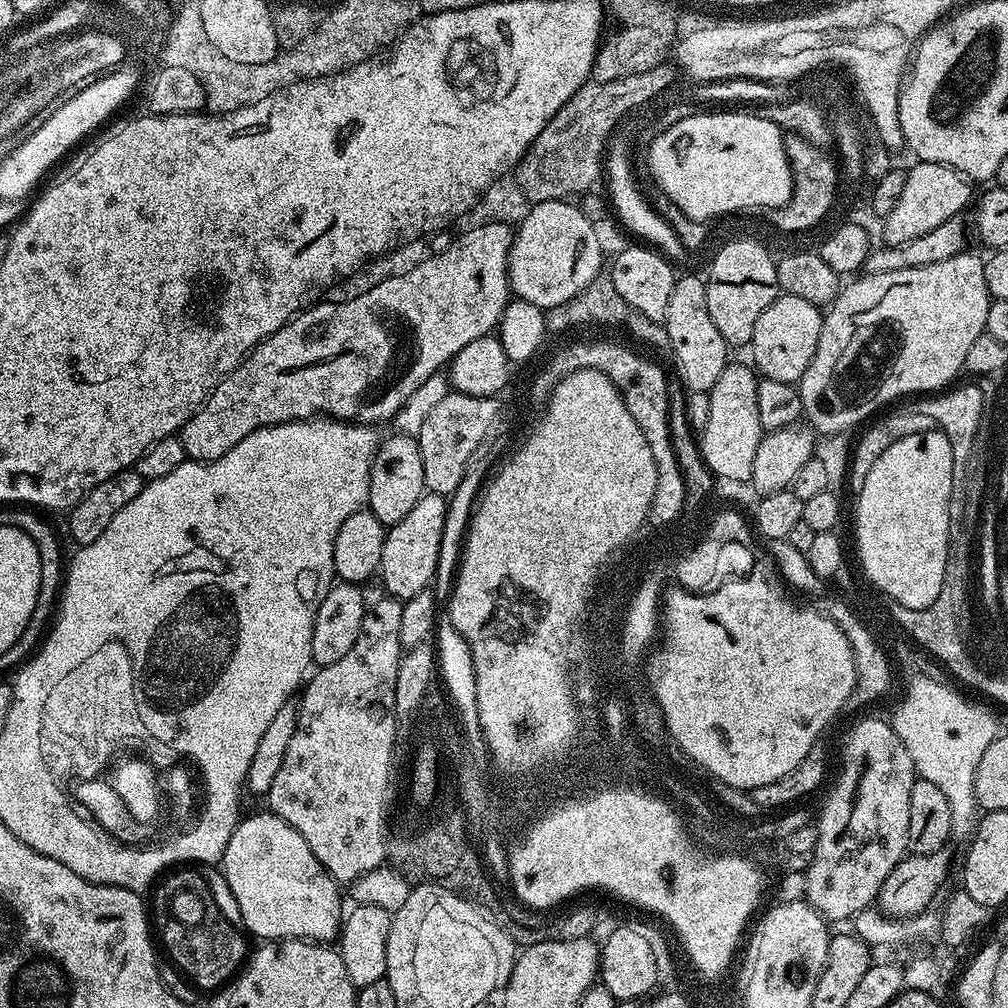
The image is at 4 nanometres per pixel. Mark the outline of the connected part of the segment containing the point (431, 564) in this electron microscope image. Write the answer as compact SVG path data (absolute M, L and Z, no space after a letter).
M425 491L424 496L418 498L414 510L410 510L402 522L385 531L378 580L380 576L387 595L403 602L429 587L428 583L435 578L436 567L440 564L440 547L444 544L444 527L448 524L448 504L445 497Z

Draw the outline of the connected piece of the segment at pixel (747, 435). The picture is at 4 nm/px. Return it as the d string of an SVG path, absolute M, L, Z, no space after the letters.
M729 362L706 396L708 417L704 420L704 433L699 433L698 443L713 477L752 479L754 454L758 454L762 429L758 418L758 376L745 364Z

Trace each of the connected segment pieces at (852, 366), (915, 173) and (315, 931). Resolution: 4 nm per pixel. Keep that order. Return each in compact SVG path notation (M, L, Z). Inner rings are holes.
M965 250L954 258L946 258L946 262L934 262L934 266L890 270L886 274L874 274L873 272L860 274L853 279L857 279L853 284L845 283L841 287L840 293L831 304L827 305L826 311L823 313L822 330L818 334L818 350L814 350L814 358L810 362L810 366L806 366L806 374L802 374L802 378L798 381L804 416L807 423L817 433L825 432L828 436L836 436L839 432L848 432L855 424L861 423L860 425L863 425L869 418L875 417L881 411L879 408L883 404L888 404L891 400L898 399L899 396L908 396L911 392L932 394L937 390L947 389L955 381L952 379L958 374L961 375L971 344L979 336L985 335L986 314L990 303L990 297L986 290L986 278L984 277L984 260L981 257L971 256L970 252Z
M916 162L913 168L906 171L906 186L888 216L883 217L885 245L914 242L914 238L922 238L922 234L930 234L930 230L942 226L950 218L960 216L972 196L973 185L960 172L956 172L945 164L934 162Z
M270 810L263 811L257 816L245 815L236 825L222 861L224 880L228 883L233 898L236 899L236 908L244 919L243 927L249 933L252 931L254 935L261 936L259 939L264 942L274 940L335 941L342 927L341 885L332 879L332 875L322 866L322 862L314 858L310 846L306 846L306 838L302 838L298 830L294 830Z

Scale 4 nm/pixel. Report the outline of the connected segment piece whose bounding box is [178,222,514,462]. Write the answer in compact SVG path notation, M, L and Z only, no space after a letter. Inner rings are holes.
M477 223L475 226L468 226L463 229L452 241L452 245L441 253L431 253L425 261L413 268L408 268L406 272L397 276L388 276L384 282L367 290L358 298L353 298L346 302L332 302L324 300L317 302L310 308L305 308L302 312L297 312L291 320L287 320L281 328L274 334L270 334L265 340L245 356L237 368L228 376L224 377L215 388L209 392L200 409L184 423L178 435L184 447L185 457L189 460L199 460L207 462L222 458L226 450L238 446L242 438L254 434L261 426L270 424L289 424L291 420L310 420L323 414L333 420L346 420L354 424L367 424L369 426L380 426L383 420L399 417L400 411L404 409L404 404L426 382L426 378L437 375L452 359L462 350L462 346L467 346L474 342L474 338L482 338L489 335L499 325L504 308L510 299L510 289L508 287L508 252L512 249L513 229L508 224L498 223Z

